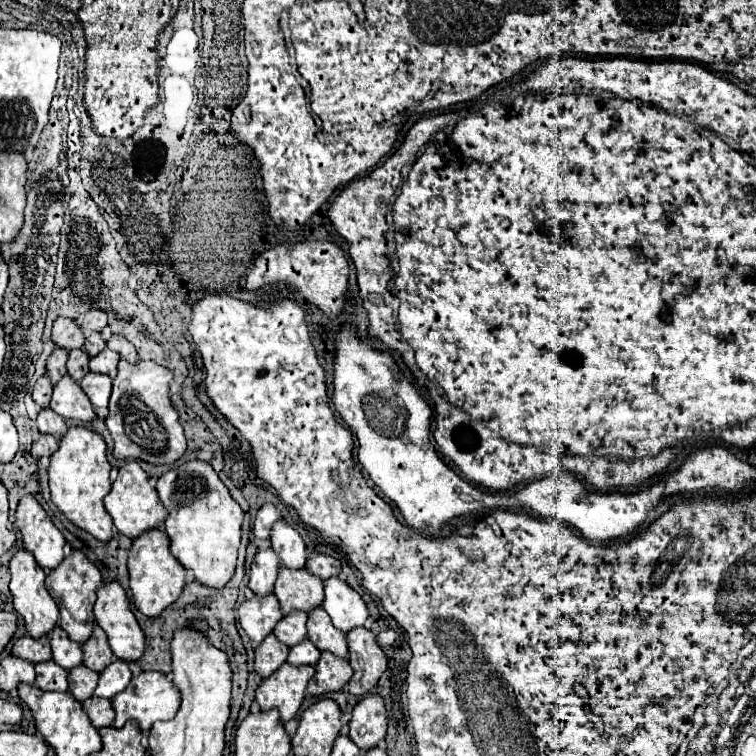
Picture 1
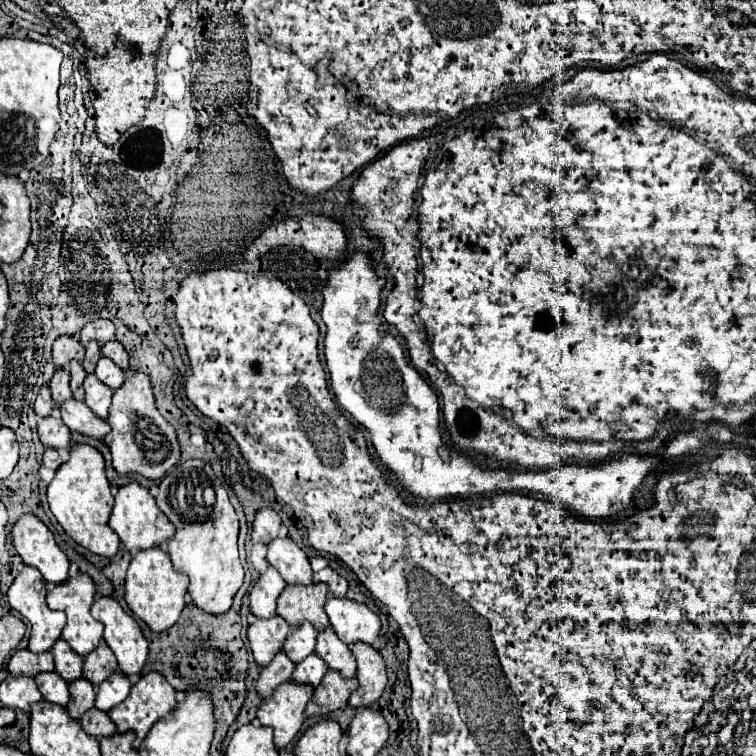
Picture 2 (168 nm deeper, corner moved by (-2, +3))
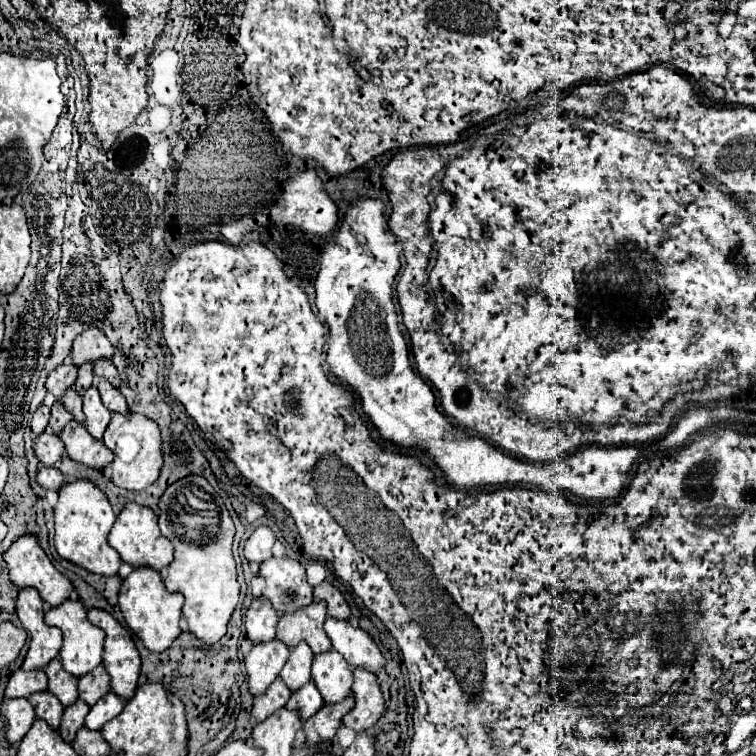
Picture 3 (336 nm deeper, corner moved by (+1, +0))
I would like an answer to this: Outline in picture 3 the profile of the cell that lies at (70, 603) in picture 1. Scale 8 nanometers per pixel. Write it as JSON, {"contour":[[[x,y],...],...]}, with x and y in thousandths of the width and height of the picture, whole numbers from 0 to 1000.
{"contour":[[[93,792],[77,803],[66,803],[61,808],[61,824],[63,827],[71,827],[82,835],[85,840],[85,853],[79,858],[79,872],[82,872],[82,880],[90,890],[101,893],[101,896],[108,896],[114,890],[119,890],[119,885],[124,885],[127,880],[135,877],[135,848],[138,848],[138,837],[135,832],[130,832],[127,827],[119,824],[119,819],[114,816],[114,803],[106,792]]]}

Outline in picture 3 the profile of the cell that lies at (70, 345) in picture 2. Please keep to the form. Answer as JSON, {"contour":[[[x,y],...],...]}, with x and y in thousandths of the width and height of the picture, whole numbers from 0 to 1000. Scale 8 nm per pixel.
{"contour":[[[87,478],[87,480],[82,480],[77,488],[71,488],[71,491],[63,496],[61,515],[63,515],[74,528],[82,528],[82,522],[87,520],[87,515],[90,515],[93,509],[98,509],[101,496],[103,496],[103,485],[98,485],[93,478]]]}

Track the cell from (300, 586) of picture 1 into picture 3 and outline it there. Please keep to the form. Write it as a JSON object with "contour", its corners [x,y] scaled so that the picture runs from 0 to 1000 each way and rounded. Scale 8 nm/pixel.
{"contour":[[[415,795],[405,800],[405,806],[394,806],[394,811],[376,811],[365,829],[365,843],[376,848],[381,856],[394,853],[394,848],[405,848],[415,864],[434,861],[437,845],[426,832],[431,819],[431,798]]]}

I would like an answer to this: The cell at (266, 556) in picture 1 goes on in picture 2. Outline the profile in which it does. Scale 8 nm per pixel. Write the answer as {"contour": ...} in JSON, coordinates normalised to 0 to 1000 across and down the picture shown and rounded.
{"contour":[[[356,749],[356,754],[343,765],[343,770],[329,786],[332,810],[340,817],[361,817],[366,802],[364,796],[374,780],[377,780],[377,770],[372,770],[372,762]]]}

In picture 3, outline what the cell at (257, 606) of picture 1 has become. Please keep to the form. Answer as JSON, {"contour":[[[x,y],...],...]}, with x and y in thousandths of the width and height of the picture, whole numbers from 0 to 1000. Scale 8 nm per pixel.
{"contour":[[[349,848],[347,853],[333,853],[325,866],[325,890],[333,919],[344,919],[354,911],[354,906],[370,893],[373,880],[381,872],[381,858],[373,848]]]}

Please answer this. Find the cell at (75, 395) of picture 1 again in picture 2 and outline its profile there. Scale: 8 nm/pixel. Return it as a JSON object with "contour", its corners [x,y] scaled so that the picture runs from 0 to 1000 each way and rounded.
{"contour":[[[94,526],[78,542],[81,542],[81,556],[94,571],[104,571],[126,582],[139,582],[139,577],[144,574],[144,561],[128,553],[118,542],[118,537],[112,537],[112,532],[102,532],[99,526]]]}

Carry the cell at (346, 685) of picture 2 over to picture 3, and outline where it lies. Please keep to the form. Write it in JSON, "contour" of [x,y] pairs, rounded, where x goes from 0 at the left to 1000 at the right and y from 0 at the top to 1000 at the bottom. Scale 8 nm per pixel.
{"contour":[[[460,919],[455,927],[450,927],[447,933],[426,933],[423,943],[415,943],[415,948],[410,948],[410,954],[402,954],[402,970],[407,978],[407,985],[418,985],[423,980],[439,978],[450,962],[452,948],[468,935],[468,922]]]}

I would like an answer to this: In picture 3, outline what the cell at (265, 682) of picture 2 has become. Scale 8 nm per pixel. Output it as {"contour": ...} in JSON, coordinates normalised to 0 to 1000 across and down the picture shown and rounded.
{"contour":[[[365,896],[362,906],[357,906],[357,911],[352,911],[352,917],[347,917],[347,922],[336,922],[333,951],[336,954],[349,954],[365,938],[376,935],[381,922],[384,922],[384,911],[378,911],[376,901],[370,896]]]}

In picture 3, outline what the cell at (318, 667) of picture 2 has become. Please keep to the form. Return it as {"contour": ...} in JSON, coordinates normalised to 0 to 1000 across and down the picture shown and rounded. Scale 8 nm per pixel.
{"contour":[[[407,901],[405,906],[399,906],[399,911],[394,911],[394,917],[386,917],[378,935],[381,938],[397,938],[397,948],[399,954],[407,951],[410,946],[415,946],[423,935],[426,935],[426,919],[421,917],[418,906],[413,901]]]}

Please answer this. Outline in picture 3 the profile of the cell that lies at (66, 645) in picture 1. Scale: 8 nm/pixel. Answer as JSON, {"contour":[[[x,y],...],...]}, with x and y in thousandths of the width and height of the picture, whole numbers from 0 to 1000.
{"contour":[[[77,869],[66,874],[58,888],[63,893],[63,914],[71,917],[82,933],[93,933],[103,925],[103,896],[93,896],[93,890],[82,885],[82,874]]]}

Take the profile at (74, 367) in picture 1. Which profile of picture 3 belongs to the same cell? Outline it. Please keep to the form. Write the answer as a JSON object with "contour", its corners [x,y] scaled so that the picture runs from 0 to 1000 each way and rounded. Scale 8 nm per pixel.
{"contour":[[[98,512],[87,515],[87,525],[82,525],[82,533],[87,536],[87,541],[95,546],[95,552],[101,557],[111,557],[111,546],[108,546],[108,525],[103,520],[98,520]]]}

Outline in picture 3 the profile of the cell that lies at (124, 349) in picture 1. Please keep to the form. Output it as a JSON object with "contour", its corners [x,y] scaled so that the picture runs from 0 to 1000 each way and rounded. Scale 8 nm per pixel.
{"contour":[[[130,475],[124,478],[124,496],[130,499],[140,499],[146,507],[151,507],[153,512],[159,509],[159,499],[156,499],[156,488],[153,483],[148,480],[148,475]]]}

